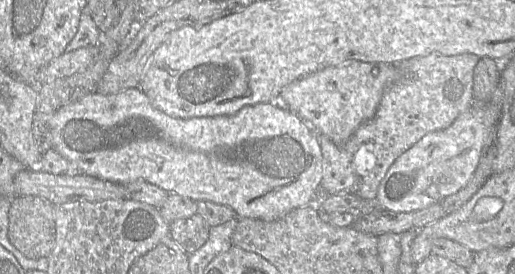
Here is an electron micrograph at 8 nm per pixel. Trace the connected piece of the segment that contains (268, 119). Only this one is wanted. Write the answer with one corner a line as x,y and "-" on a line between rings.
128,88
116,94
104,95
90,93
79,100
60,108
50,119
52,148
67,159
72,173
92,176
101,180
126,185
144,180
165,190
194,201
210,201
230,207
238,218
253,218
263,221
275,221
290,211
312,205
312,198
320,188
323,173
322,152
314,130
298,115
282,106
280,102
247,105
231,116
194,117
189,119
173,118
152,105
147,95
139,88

